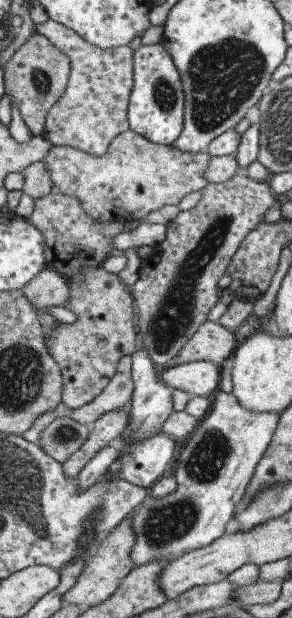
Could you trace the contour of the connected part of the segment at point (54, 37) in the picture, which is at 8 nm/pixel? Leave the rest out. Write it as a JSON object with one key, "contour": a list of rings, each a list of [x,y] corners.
{"contour":[[[46,19],[46,21],[36,25],[35,31],[48,39],[55,48],[58,48],[69,59],[69,78],[64,93],[48,110],[42,136],[52,146],[70,146],[81,149],[93,156],[104,155],[112,139],[129,129],[127,99],[133,84],[133,51],[127,45],[105,50],[95,48],[72,30],[51,19]]]}

